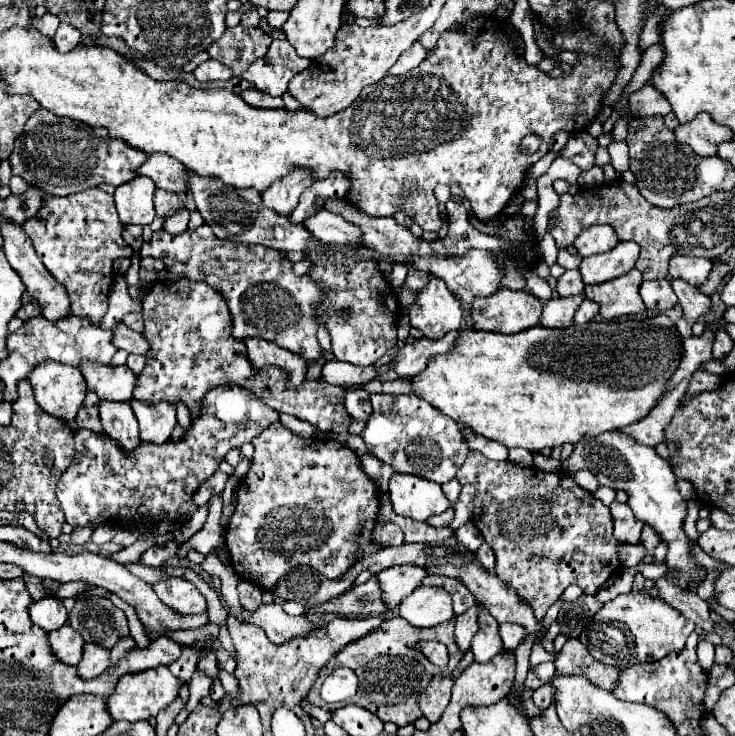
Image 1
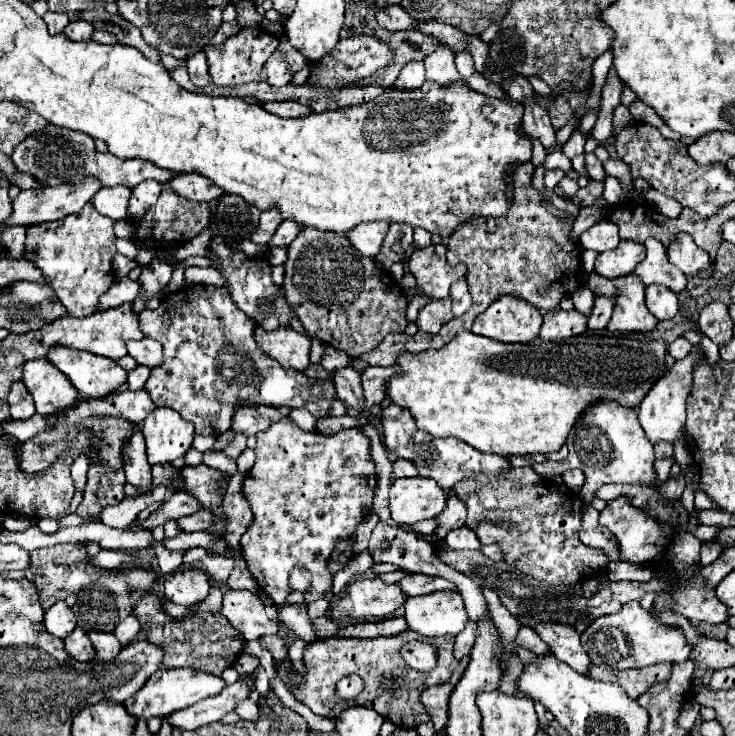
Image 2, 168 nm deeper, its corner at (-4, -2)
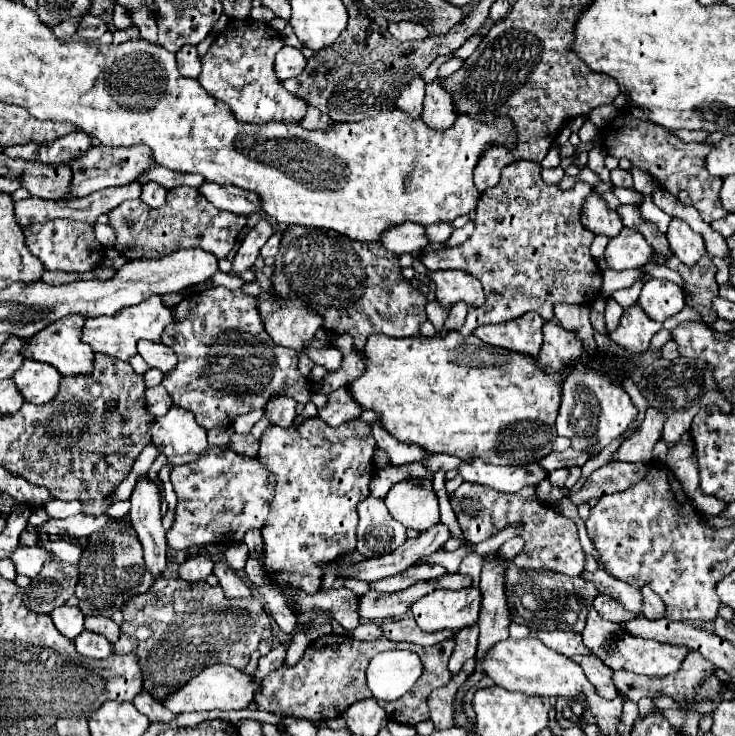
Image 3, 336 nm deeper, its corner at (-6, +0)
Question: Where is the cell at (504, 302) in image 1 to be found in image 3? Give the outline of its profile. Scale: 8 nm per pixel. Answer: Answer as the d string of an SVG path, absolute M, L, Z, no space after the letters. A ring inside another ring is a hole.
M528 312L526 316L520 316L518 320L510 320L506 324L478 326L474 330L474 336L490 346L536 358L542 346L542 326L544 320L538 314Z

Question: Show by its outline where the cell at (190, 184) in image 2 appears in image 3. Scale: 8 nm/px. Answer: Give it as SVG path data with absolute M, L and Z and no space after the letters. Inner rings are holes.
M202 184L200 192L210 200L216 208L228 210L232 214L242 214L250 216L254 212L260 212L262 206L258 204L258 194L256 192L244 192L244 188L234 188L234 186L218 186L218 184Z

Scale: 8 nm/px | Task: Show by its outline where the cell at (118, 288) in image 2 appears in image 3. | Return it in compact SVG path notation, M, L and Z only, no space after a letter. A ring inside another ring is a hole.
M68 316L68 318L58 320L56 324L50 324L50 328L44 328L42 332L38 332L30 340L26 340L26 346L22 348L20 354L28 360L38 360L38 362L46 362L46 364L54 366L62 376L76 376L76 374L90 372L94 352L88 344L78 340L78 328L84 326L84 320L86 318L82 318L82 316Z

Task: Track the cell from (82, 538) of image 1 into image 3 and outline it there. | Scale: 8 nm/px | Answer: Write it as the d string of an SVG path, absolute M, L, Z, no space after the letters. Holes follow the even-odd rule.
M52 558L44 564L38 578L32 578L30 586L24 590L22 602L28 610L50 614L54 608L64 606L66 600L74 594L78 580L78 568Z

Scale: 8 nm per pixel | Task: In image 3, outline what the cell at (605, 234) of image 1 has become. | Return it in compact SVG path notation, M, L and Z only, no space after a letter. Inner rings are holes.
M590 192L582 204L582 224L590 228L594 234L604 234L608 238L618 236L622 230L622 220L616 210L610 210L602 194Z

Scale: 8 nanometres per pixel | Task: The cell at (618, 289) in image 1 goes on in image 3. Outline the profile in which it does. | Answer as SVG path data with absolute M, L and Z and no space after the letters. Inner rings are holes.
M632 306L630 312L624 312L620 328L610 332L608 336L614 344L618 344L630 354L644 354L648 350L652 336L658 330L662 330L662 324L654 324L654 320L646 316L646 312Z

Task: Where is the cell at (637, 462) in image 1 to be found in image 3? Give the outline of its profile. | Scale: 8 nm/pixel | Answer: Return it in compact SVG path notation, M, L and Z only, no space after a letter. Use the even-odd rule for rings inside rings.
M578 362L574 370L562 380L562 400L556 418L556 432L558 436L570 438L572 448L588 448L598 452L628 430L638 410L620 384L614 384L610 378L602 376L602 372L586 366L586 362Z

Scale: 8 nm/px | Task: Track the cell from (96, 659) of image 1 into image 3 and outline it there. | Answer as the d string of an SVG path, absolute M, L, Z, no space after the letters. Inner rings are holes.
M88 614L86 616L86 622L84 622L84 628L90 630L90 632L96 632L96 634L102 634L106 636L112 644L118 642L118 634L120 634L120 626L108 618L108 616L98 616L98 614Z

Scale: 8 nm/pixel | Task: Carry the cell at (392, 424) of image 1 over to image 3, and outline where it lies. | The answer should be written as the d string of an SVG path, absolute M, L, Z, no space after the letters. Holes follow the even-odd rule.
M474 460L474 464L464 462L458 474L466 482L482 484L506 494L516 494L526 486L538 486L548 476L548 472L538 464L510 468L510 466L492 466L492 464L488 466L482 464L482 460Z

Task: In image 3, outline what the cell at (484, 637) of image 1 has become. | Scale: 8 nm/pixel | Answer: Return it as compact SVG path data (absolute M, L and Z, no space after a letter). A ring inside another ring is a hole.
M368 496L358 504L358 554L364 558L394 552L406 542L406 528L386 510L384 500Z

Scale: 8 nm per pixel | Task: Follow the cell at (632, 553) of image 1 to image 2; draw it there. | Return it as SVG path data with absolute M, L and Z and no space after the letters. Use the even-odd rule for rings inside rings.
M586 506L584 508L584 520L582 520L582 530L580 530L580 540L586 546L598 546L600 550L606 552L606 556L616 562L620 560L620 546L614 540L612 532L600 524L598 520L598 510Z

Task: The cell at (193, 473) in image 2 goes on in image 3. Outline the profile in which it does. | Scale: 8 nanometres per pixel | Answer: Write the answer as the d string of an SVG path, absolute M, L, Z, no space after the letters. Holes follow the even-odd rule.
M210 446L198 460L176 466L170 482L178 496L178 506L174 526L166 532L166 542L174 550L242 542L248 530L260 530L266 524L274 496L272 472L256 458L240 456L228 446Z

